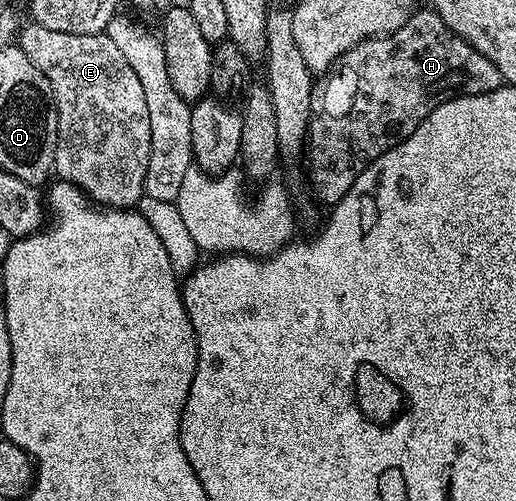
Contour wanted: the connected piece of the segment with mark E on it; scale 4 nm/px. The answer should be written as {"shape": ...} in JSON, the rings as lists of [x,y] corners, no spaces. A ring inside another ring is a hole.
{"shape":[[[31,22],[18,33],[17,47],[29,54],[29,62],[49,78],[53,90],[57,118],[57,150],[54,175],[77,186],[87,199],[104,209],[131,210],[145,193],[145,170],[149,170],[149,110],[141,78],[133,74],[125,54],[105,34],[61,34],[45,30],[45,26]]]}

